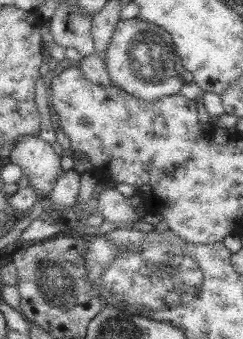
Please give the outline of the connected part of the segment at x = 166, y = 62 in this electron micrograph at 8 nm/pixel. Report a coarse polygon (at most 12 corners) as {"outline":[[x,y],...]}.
{"outline":[[117,23],[102,59],[113,85],[145,102],[194,81],[168,33]]}

